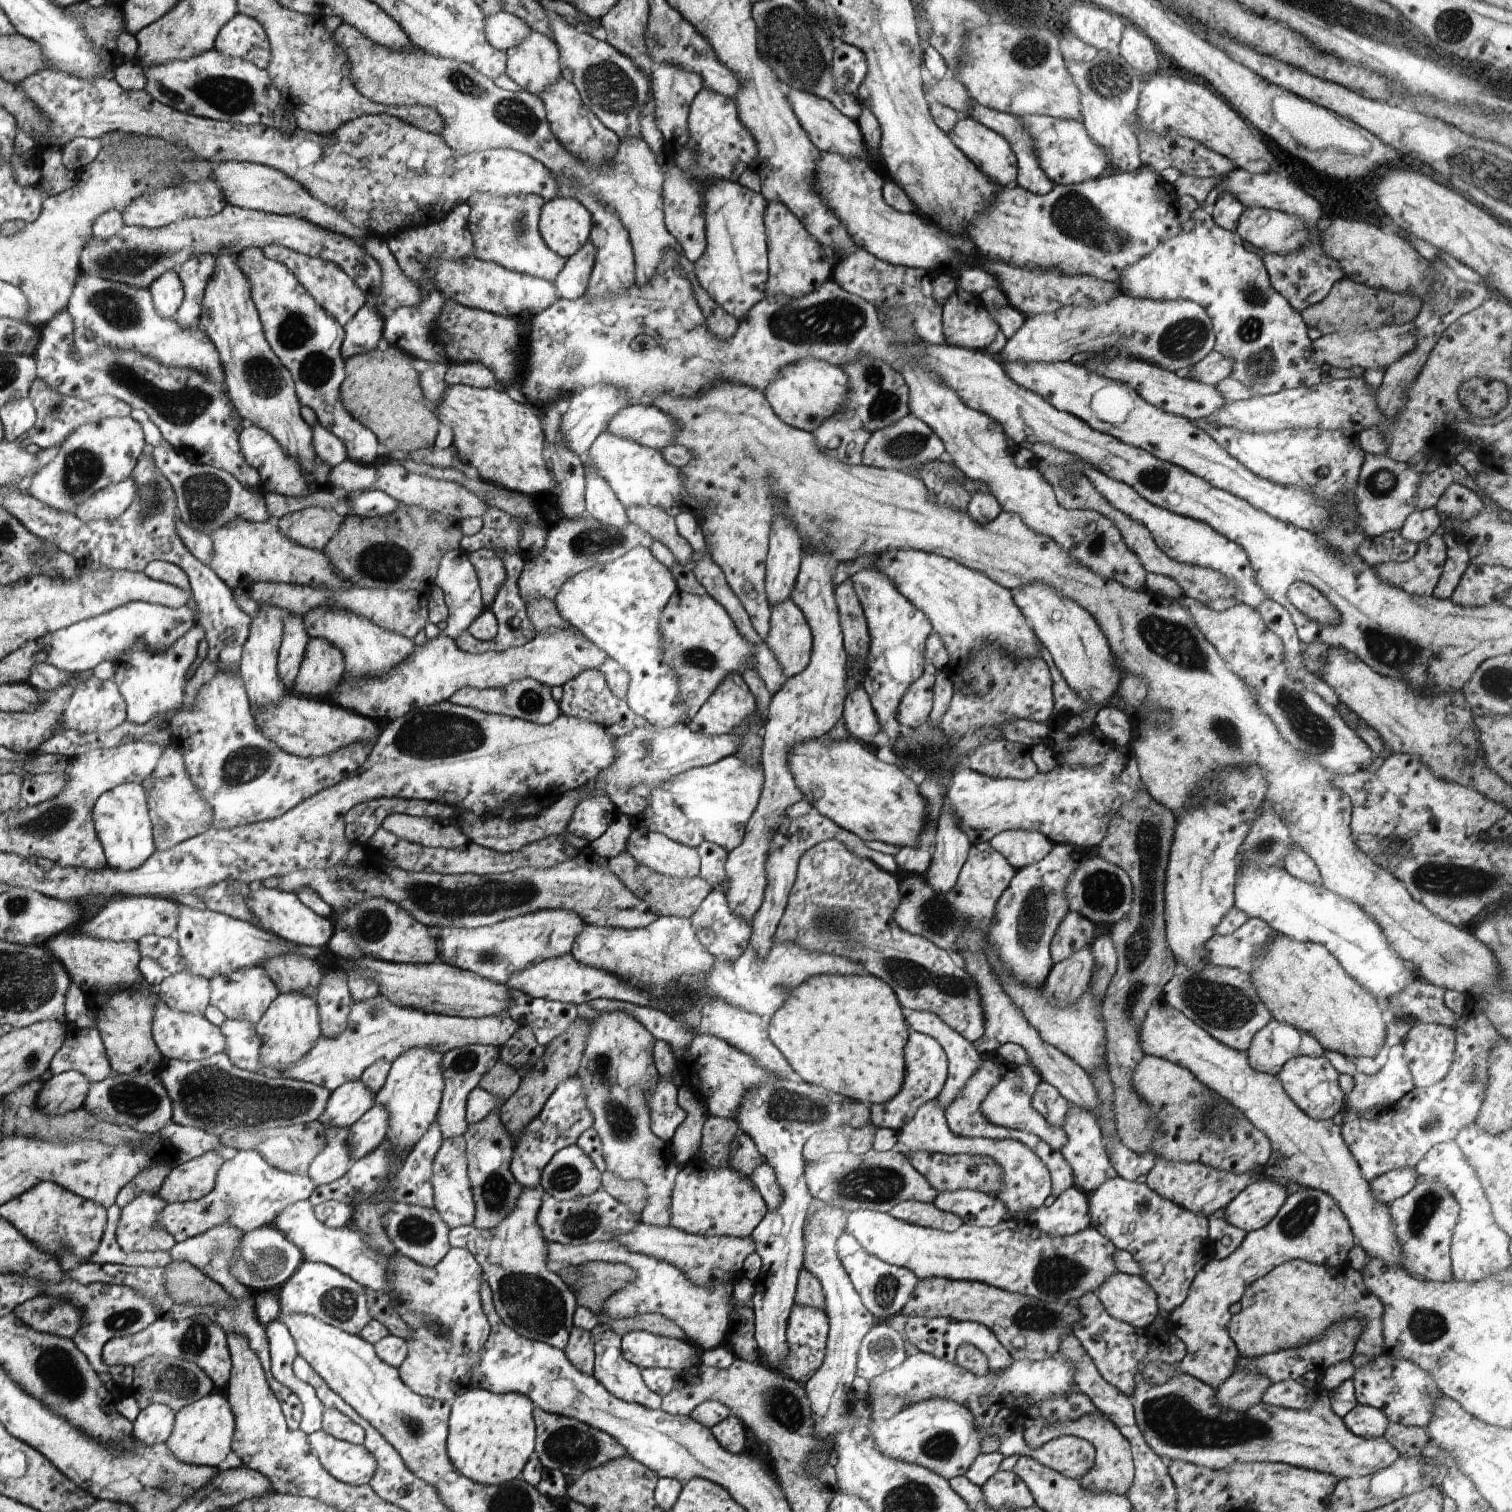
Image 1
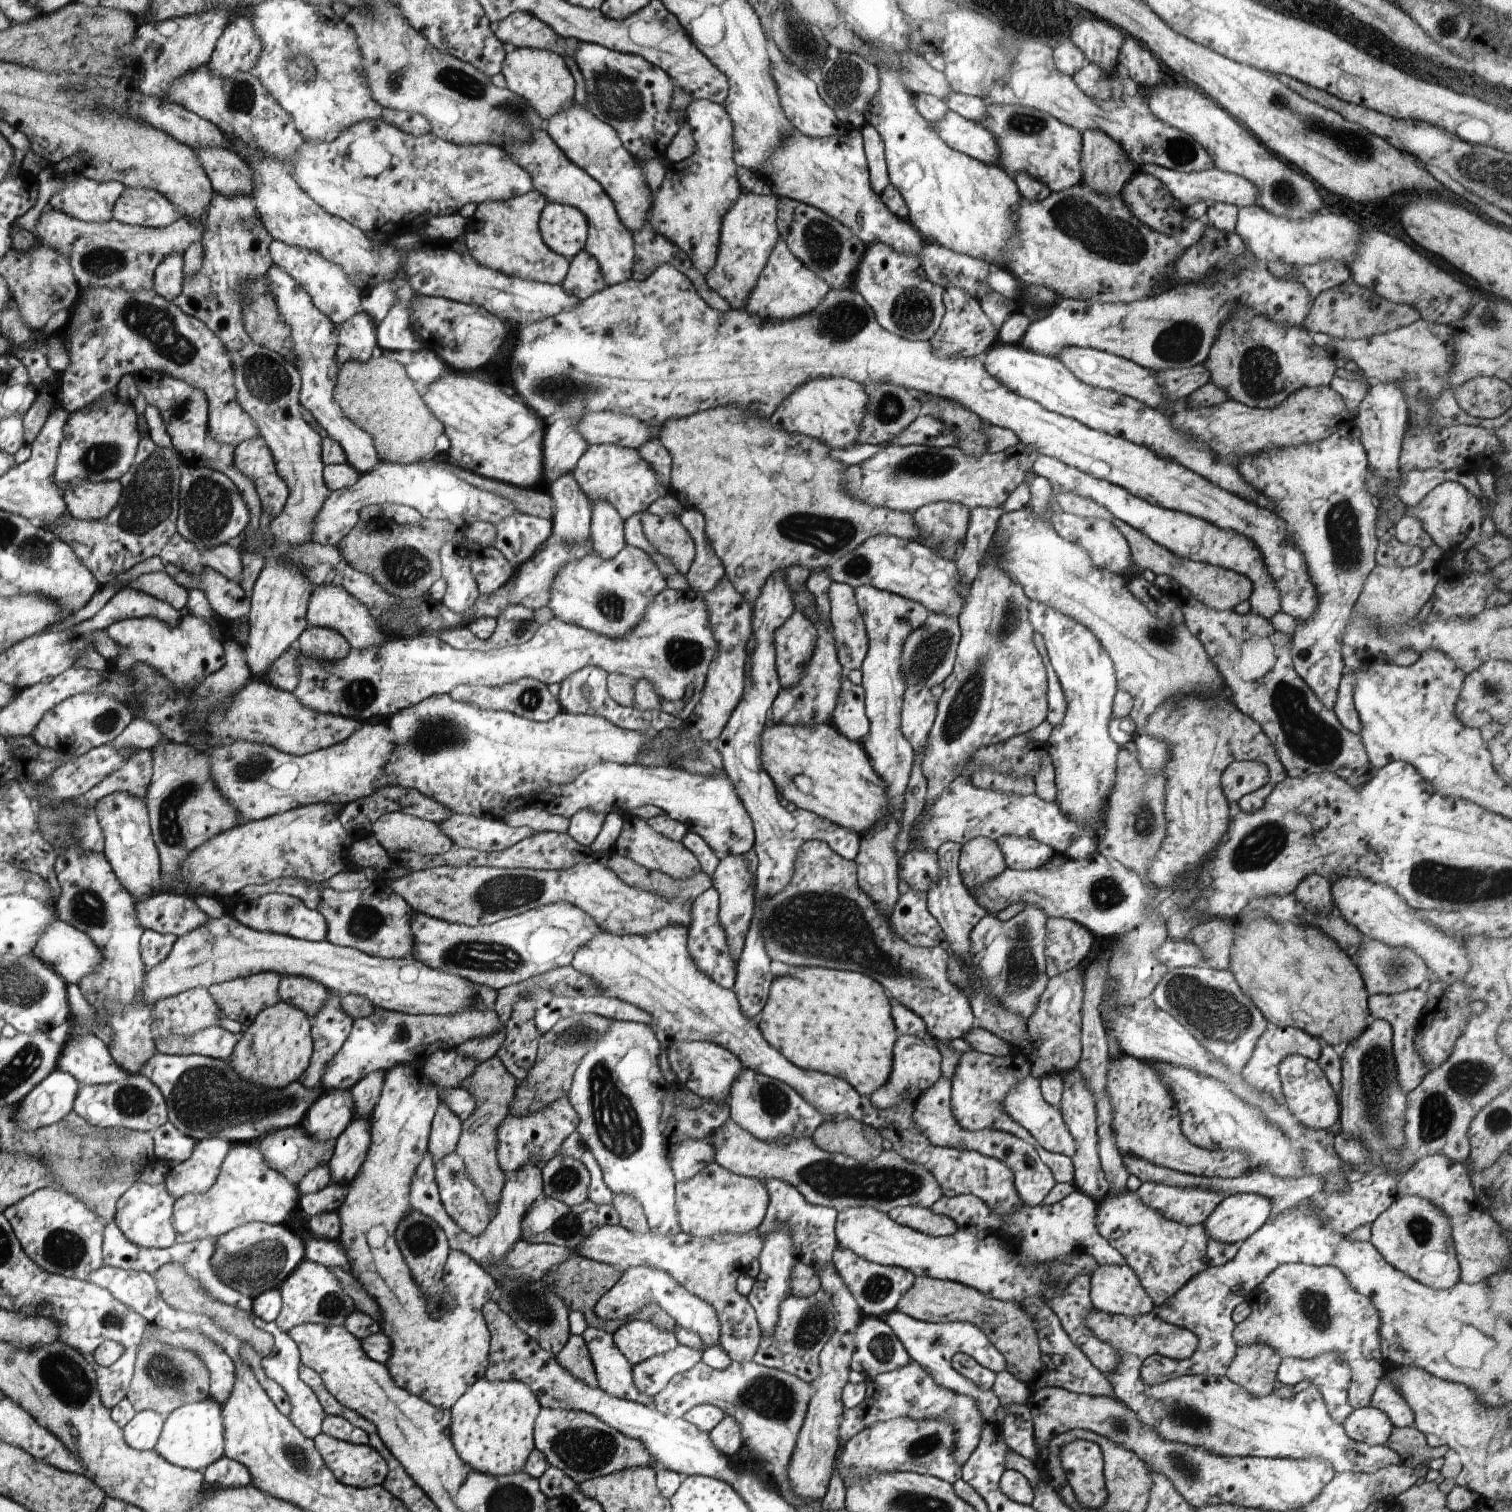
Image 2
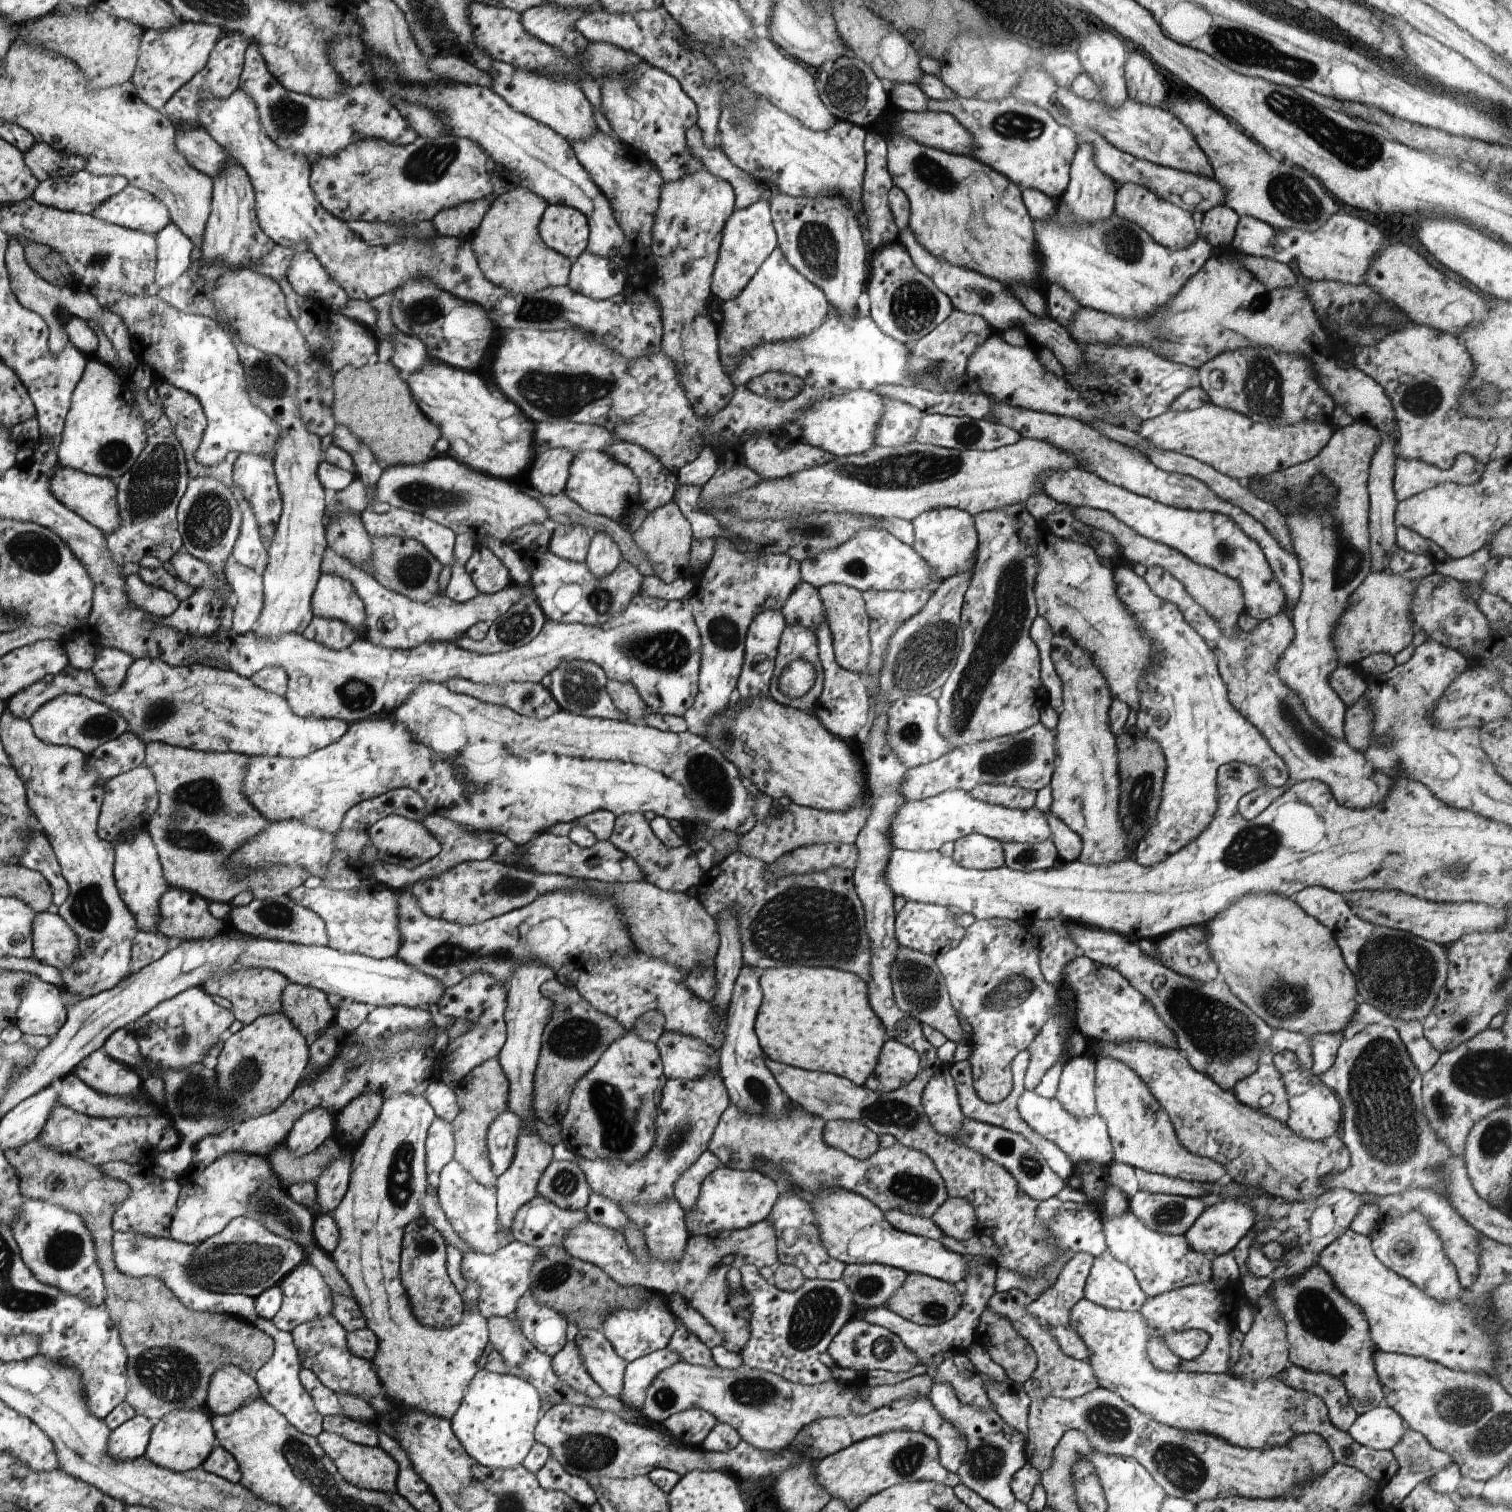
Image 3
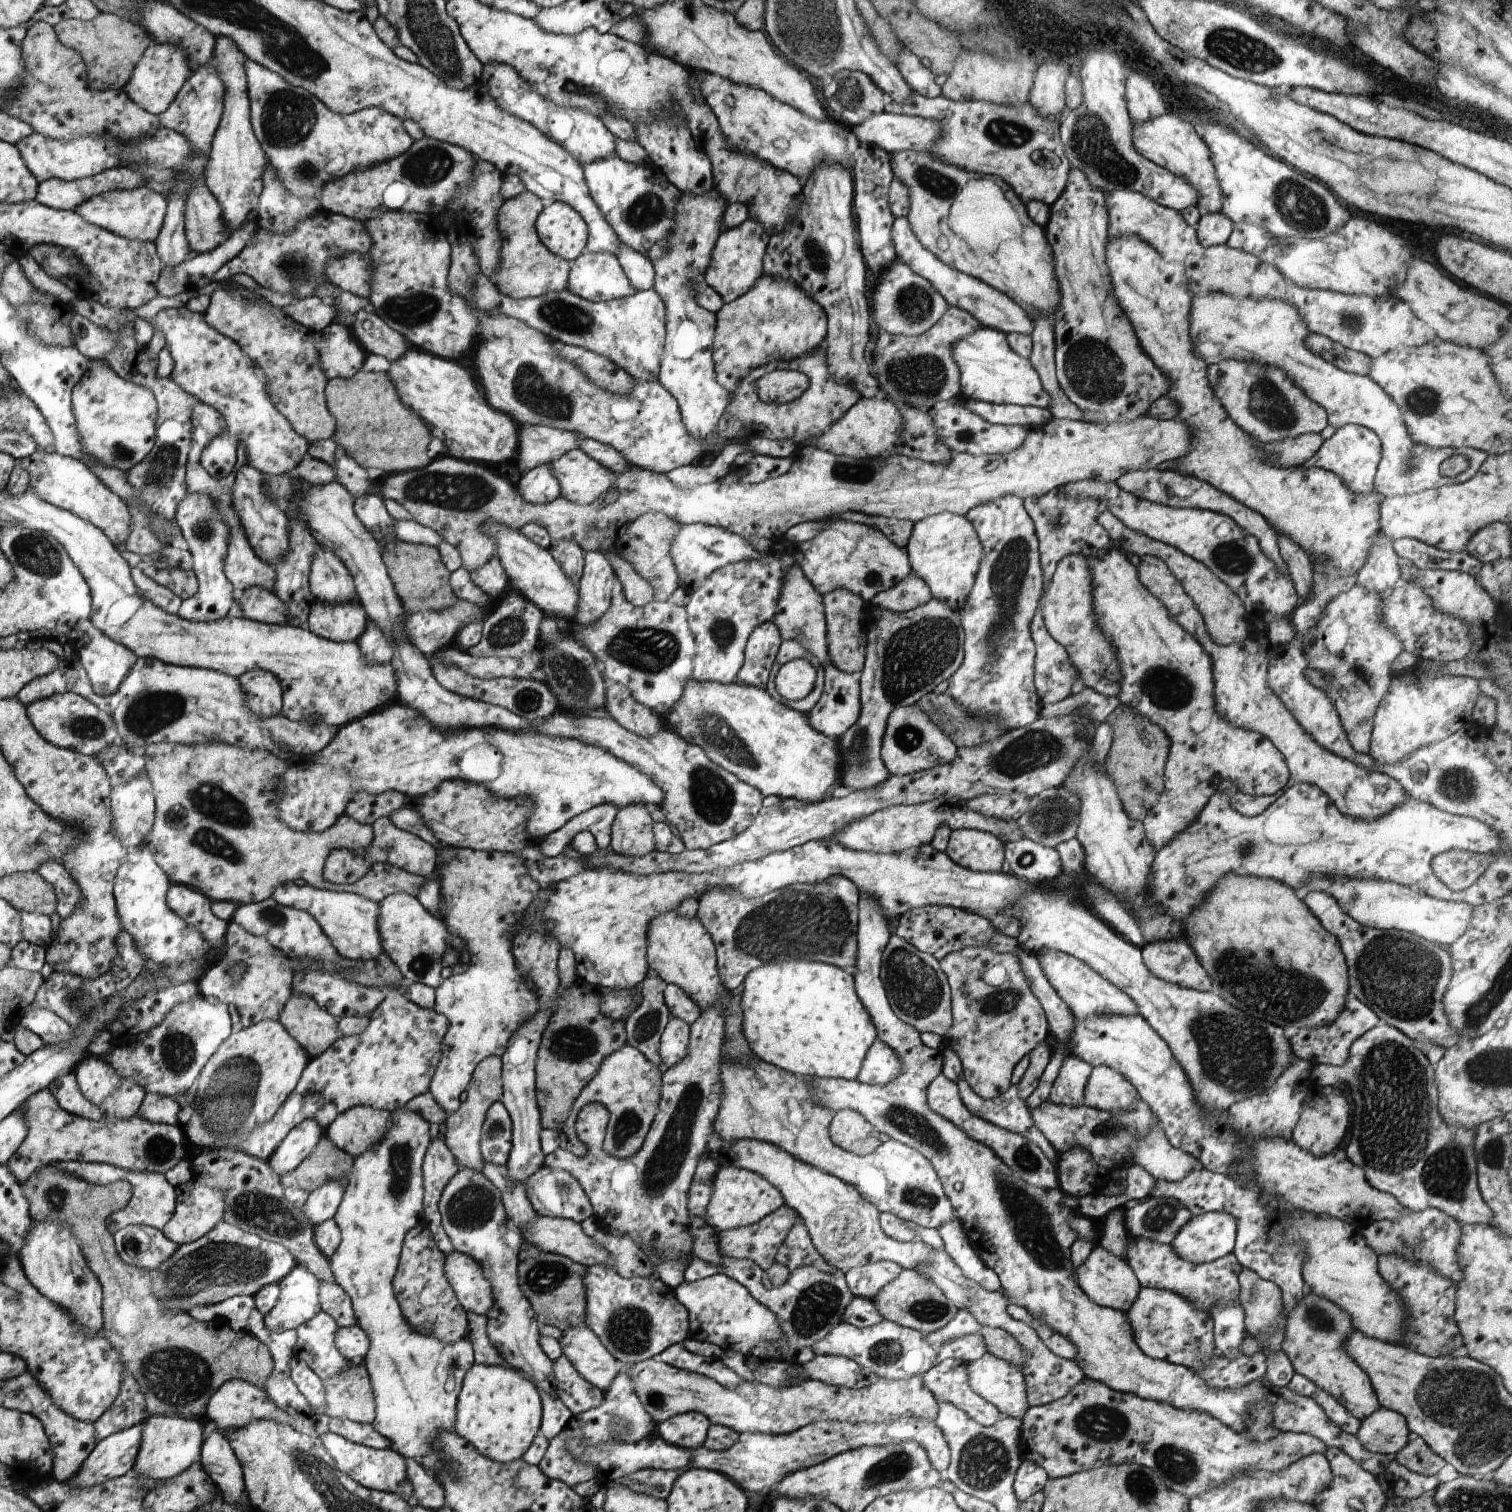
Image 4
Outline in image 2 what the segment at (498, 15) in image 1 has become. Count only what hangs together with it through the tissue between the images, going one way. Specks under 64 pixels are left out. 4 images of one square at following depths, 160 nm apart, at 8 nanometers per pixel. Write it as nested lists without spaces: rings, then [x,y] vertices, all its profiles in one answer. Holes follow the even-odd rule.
[[[525,11],[508,14],[492,28],[495,38],[502,42],[506,50],[533,47],[552,51],[561,58],[568,56],[573,60],[578,52],[577,39],[563,38],[536,15]]]

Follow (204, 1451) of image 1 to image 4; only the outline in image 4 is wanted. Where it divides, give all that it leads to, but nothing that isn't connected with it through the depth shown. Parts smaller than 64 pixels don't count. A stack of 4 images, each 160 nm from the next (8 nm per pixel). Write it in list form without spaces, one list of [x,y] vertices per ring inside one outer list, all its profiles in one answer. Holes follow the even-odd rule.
[[[147,1415],[140,1422],[140,1446],[132,1474],[153,1481],[165,1481],[185,1472],[199,1459],[199,1446],[204,1444],[203,1428],[191,1417]]]

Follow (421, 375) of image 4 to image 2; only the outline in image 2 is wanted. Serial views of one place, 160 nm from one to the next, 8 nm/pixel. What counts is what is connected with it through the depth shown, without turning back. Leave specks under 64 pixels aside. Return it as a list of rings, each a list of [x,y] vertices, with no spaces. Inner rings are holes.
[[[445,373],[434,383],[429,384],[425,389],[425,406],[429,407],[434,415],[445,427],[445,436],[449,440],[447,455],[453,466],[471,471],[479,476],[493,479],[502,483],[515,485],[518,487],[532,487],[541,474],[541,428],[543,422],[537,418],[537,414],[519,400],[513,400],[511,396],[503,394],[495,386],[489,384],[489,379],[485,382],[477,380],[477,375],[471,373],[469,376],[455,376],[455,374]]]

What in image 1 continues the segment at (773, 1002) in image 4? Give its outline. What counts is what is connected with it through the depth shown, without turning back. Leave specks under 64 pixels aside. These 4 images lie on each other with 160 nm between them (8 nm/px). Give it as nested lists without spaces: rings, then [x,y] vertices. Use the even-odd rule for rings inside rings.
[[[868,973],[853,976],[817,974],[789,992],[783,1006],[771,1016],[767,1037],[806,1084],[844,1100],[869,1106],[883,1104],[901,1090],[905,1080],[903,1048],[909,1030],[905,1028],[902,1010],[891,988]]]

